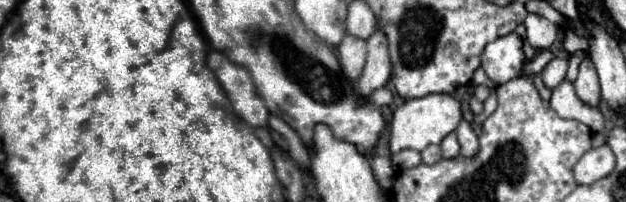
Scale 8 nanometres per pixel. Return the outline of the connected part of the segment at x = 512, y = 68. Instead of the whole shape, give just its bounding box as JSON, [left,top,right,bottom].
[483,32,525,84]

